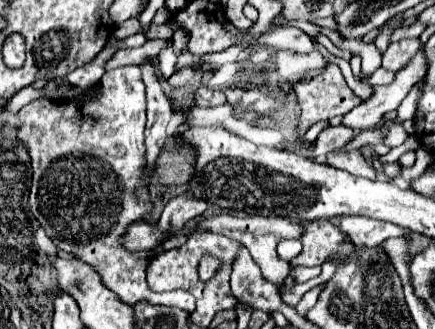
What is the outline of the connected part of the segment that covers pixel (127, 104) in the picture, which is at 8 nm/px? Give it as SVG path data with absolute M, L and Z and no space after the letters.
M123 66L115 68L99 80L93 90L87 90L83 98L77 100L35 100L19 110L17 114L23 120L17 138L27 146L29 156L33 160L33 186L29 196L29 206L33 216L45 226L47 236L57 242L57 246L65 252L75 254L81 262L89 264L99 276L101 282L117 294L117 298L125 304L135 304L139 300L147 300L151 304L177 306L187 312L195 310L193 300L189 300L187 290L173 292L153 292L147 286L145 270L147 262L153 254L161 254L161 250L171 250L175 244L167 240L163 246L155 250L127 250L123 246L123 234L135 222L141 222L145 216L153 212L151 194L147 190L147 160L145 160L145 86L141 80L139 66Z

